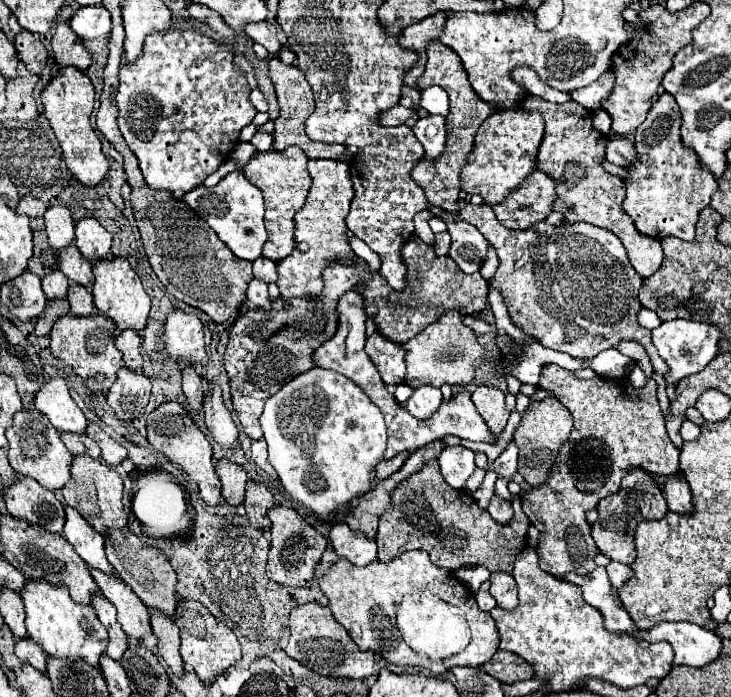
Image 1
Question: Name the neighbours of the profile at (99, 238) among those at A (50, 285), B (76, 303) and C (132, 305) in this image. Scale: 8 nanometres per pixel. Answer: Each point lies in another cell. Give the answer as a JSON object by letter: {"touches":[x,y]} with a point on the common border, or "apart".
{"A":"apart","B":"apart","C":{"touches":[101,258]}}

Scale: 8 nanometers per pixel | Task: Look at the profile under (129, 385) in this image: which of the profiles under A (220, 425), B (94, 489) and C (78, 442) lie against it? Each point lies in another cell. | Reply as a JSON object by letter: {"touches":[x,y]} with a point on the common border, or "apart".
{"A":"apart","B":"apart","C":"apart"}

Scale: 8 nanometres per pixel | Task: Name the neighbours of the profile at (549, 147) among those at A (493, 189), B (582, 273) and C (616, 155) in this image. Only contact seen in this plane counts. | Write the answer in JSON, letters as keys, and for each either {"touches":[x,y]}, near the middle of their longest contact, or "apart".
{"A":{"touches":[543,133]},"B":{"touches":[615,236]},"C":{"touches":[604,147]}}

